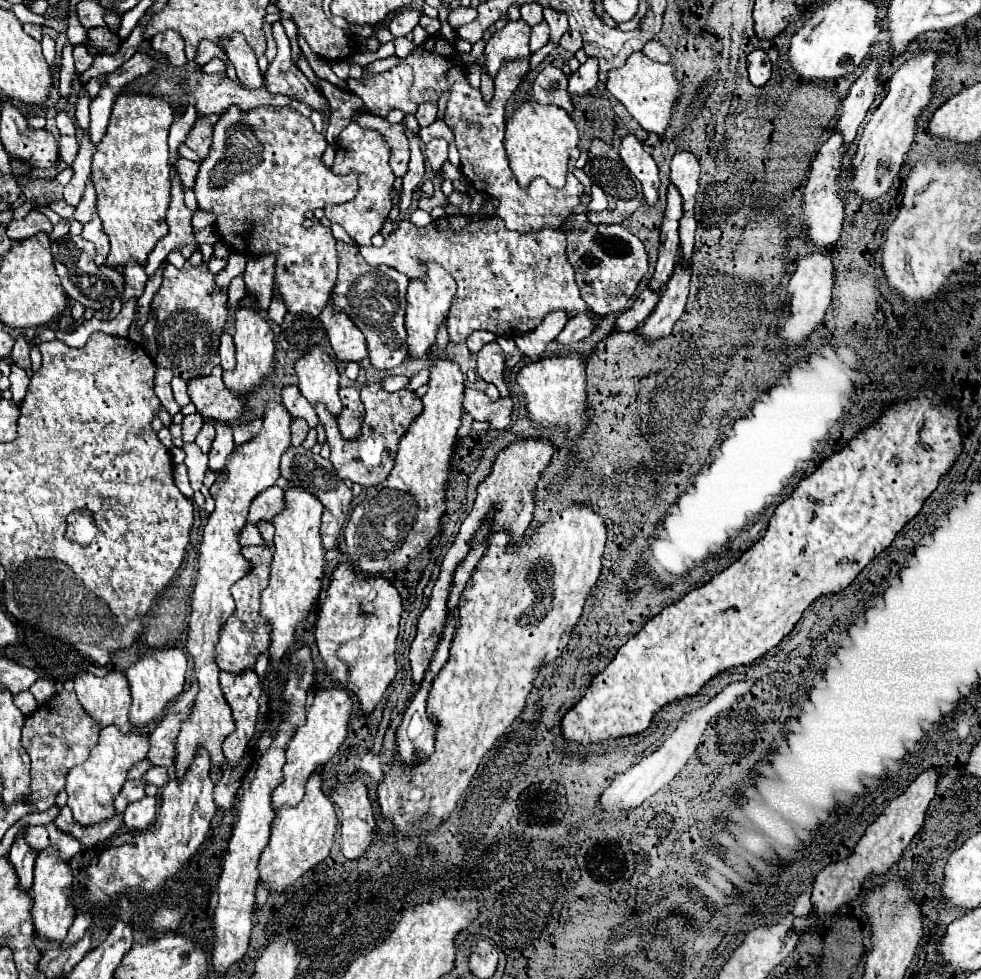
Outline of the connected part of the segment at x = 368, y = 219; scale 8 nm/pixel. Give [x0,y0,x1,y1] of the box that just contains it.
[324,122,394,246]

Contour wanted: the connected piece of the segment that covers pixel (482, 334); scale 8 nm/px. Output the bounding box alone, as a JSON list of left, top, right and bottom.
[466,330,496,352]

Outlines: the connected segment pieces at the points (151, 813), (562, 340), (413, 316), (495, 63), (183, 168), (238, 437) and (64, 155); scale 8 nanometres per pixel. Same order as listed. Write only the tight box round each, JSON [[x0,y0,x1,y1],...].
[[124,796,156,832],[556,314,594,346],[406,262,456,358],[486,20,530,74],[178,158,198,188],[232,418,262,444],[58,136,78,166]]

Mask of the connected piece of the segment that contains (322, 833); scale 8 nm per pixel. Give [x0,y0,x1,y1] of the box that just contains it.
[260,772,338,892]

